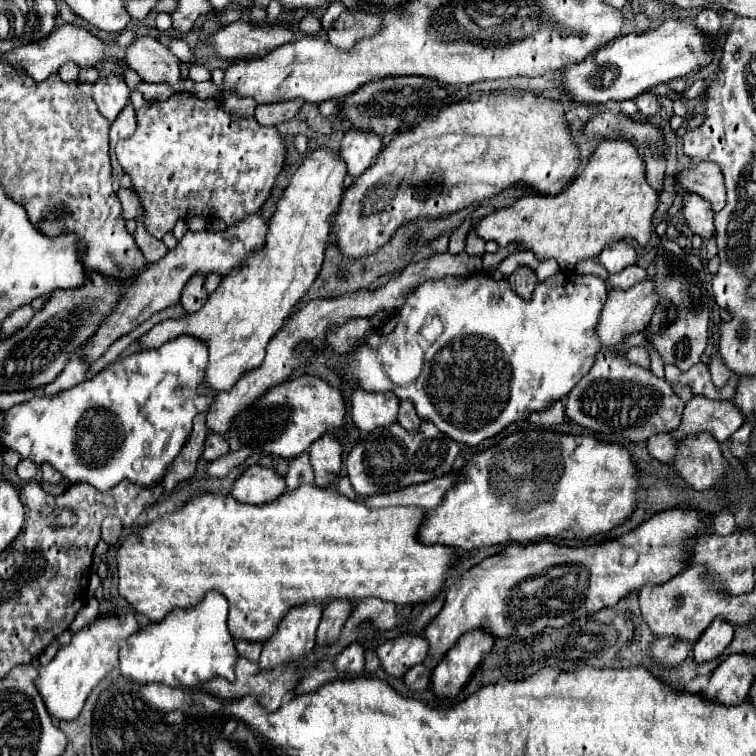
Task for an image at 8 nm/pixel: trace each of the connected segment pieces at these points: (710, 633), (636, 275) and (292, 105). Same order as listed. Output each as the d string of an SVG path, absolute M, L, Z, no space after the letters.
M718 619L714 621L706 633L702 633L702 637L696 641L694 645L694 661L696 663L708 663L708 661L714 661L718 659L724 649L730 645L734 637L734 629L730 623Z
M632 265L620 273L610 275L609 282L612 289L627 290L628 287L634 287L644 279L646 279L646 271L638 265Z
M300 99L258 105L256 107L256 113L254 113L254 119L260 125L272 125L272 127L276 127L276 125L280 125L284 121L290 121L298 113L300 107L302 107L302 101Z

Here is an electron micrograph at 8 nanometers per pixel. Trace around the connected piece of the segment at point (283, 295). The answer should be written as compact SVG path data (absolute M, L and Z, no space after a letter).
M328 149L310 153L282 193L278 209L270 219L266 245L250 257L254 259L254 265L244 265L222 277L218 289L208 295L198 311L170 317L154 325L140 339L142 349L160 347L178 335L192 335L206 341L210 351L206 385L218 393L228 391L242 373L258 367L264 361L268 341L284 327L294 305L308 293L322 267L324 249L330 237L330 219L344 193L344 177L346 165L338 155Z

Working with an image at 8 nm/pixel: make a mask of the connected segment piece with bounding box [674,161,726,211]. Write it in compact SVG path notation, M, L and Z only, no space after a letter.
M698 163L688 165L682 169L676 177L676 183L682 185L690 193L698 193L704 199L712 203L714 211L720 211L726 205L726 191L724 191L724 179L714 163Z

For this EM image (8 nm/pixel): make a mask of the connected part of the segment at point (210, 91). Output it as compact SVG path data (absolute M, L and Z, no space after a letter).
M212 81L194 83L190 93L192 93L192 95L196 95L198 99L214 99L214 97L218 97L218 87L216 87Z

